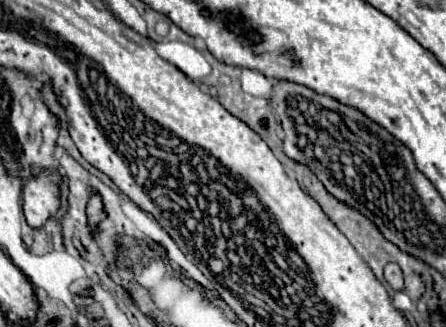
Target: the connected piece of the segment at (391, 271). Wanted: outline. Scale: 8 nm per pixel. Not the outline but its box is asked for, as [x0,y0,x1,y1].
[384,263,404,291]

